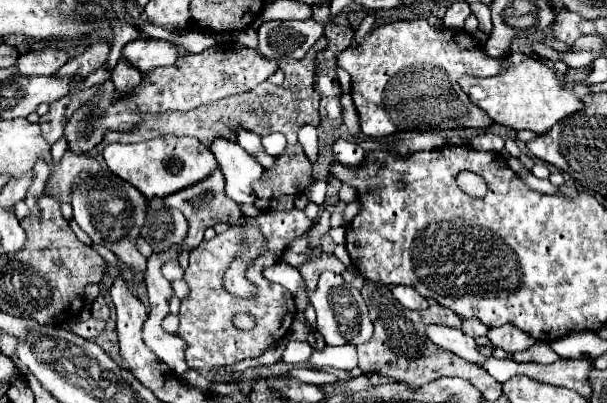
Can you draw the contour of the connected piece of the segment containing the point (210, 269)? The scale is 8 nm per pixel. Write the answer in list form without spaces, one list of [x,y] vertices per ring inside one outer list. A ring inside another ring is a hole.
[[[265,209],[253,221],[261,229],[265,239],[269,241],[267,257],[261,257],[259,261],[255,261],[255,265],[251,265],[246,271],[247,279],[255,283],[259,289],[257,297],[253,297],[253,299],[233,297],[233,295],[227,295],[227,291],[221,287],[221,277],[223,277],[225,269],[229,267],[229,263],[232,263],[235,249],[239,245],[239,229],[231,227],[227,233],[215,235],[211,241],[203,241],[199,245],[199,253],[191,253],[189,267],[185,271],[185,281],[189,285],[189,297],[181,302],[178,313],[179,331],[177,331],[177,335],[183,341],[187,341],[185,359],[191,369],[205,371],[205,369],[211,369],[213,365],[235,365],[243,359],[259,357],[273,343],[281,341],[289,333],[289,327],[297,313],[295,301],[293,301],[291,293],[287,293],[287,289],[269,282],[262,273],[263,269],[275,265],[281,259],[281,255],[283,255],[285,247],[291,243],[291,239],[299,237],[309,227],[313,227],[313,221],[309,221],[303,215],[303,211],[299,211],[299,209],[293,209],[291,213],[279,213],[279,211]],[[265,217],[269,219],[269,223],[263,223]],[[237,313],[253,315],[255,327],[249,331],[237,329],[233,325],[233,317]]]

